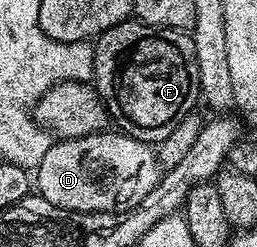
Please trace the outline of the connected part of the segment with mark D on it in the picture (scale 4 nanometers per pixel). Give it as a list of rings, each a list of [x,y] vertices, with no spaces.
[[[100,132],[80,138],[65,138],[56,141],[53,152],[47,154],[45,160],[41,160],[33,178],[38,197],[49,200],[49,204],[57,208],[76,210],[82,214],[85,212],[115,212],[120,208],[133,207],[141,200],[145,200],[145,196],[153,192],[153,188],[159,183],[161,177],[161,167],[156,151],[148,143],[130,138],[128,134],[111,133]]]

